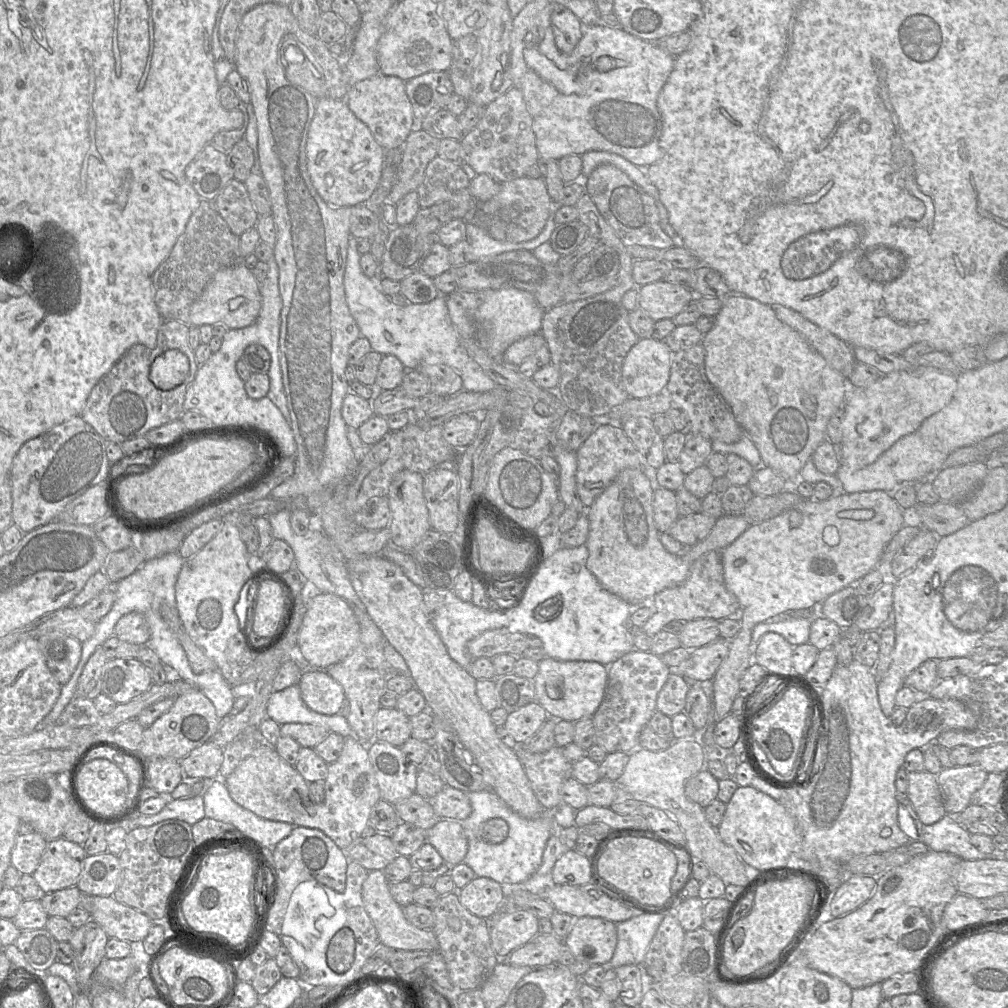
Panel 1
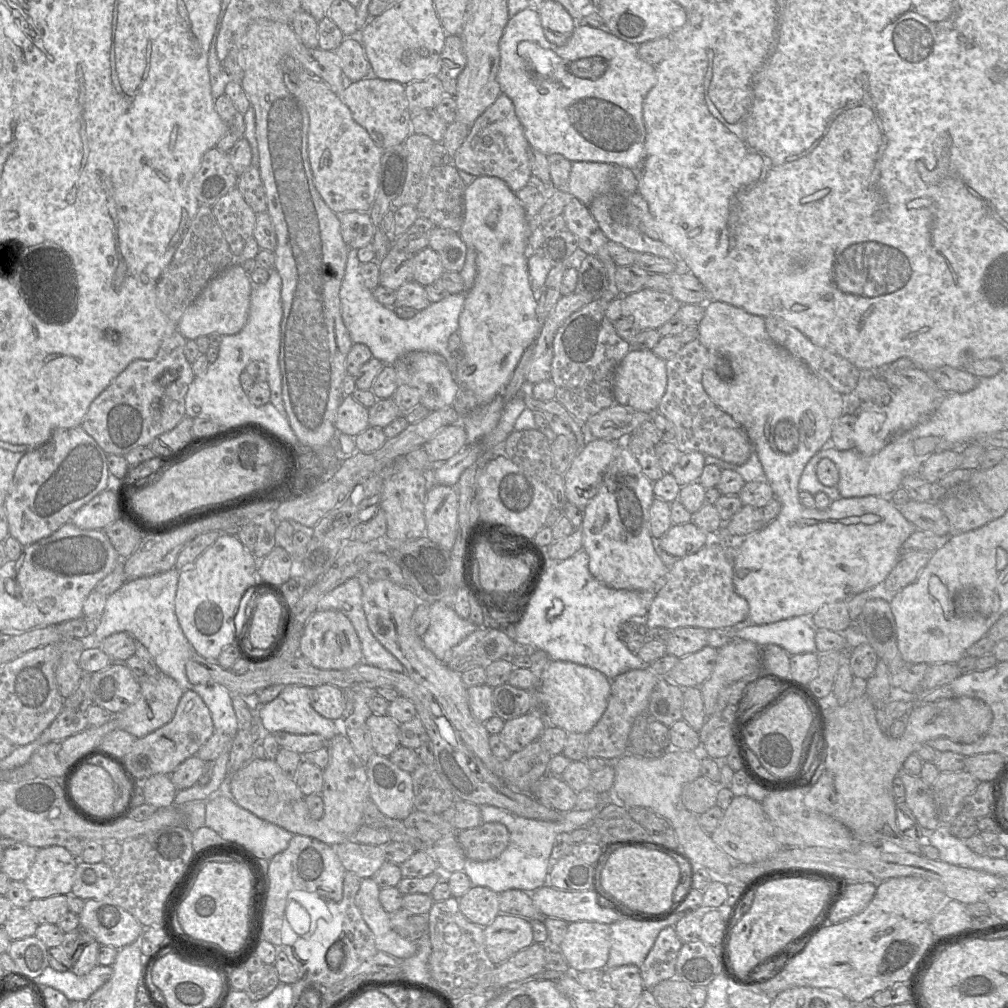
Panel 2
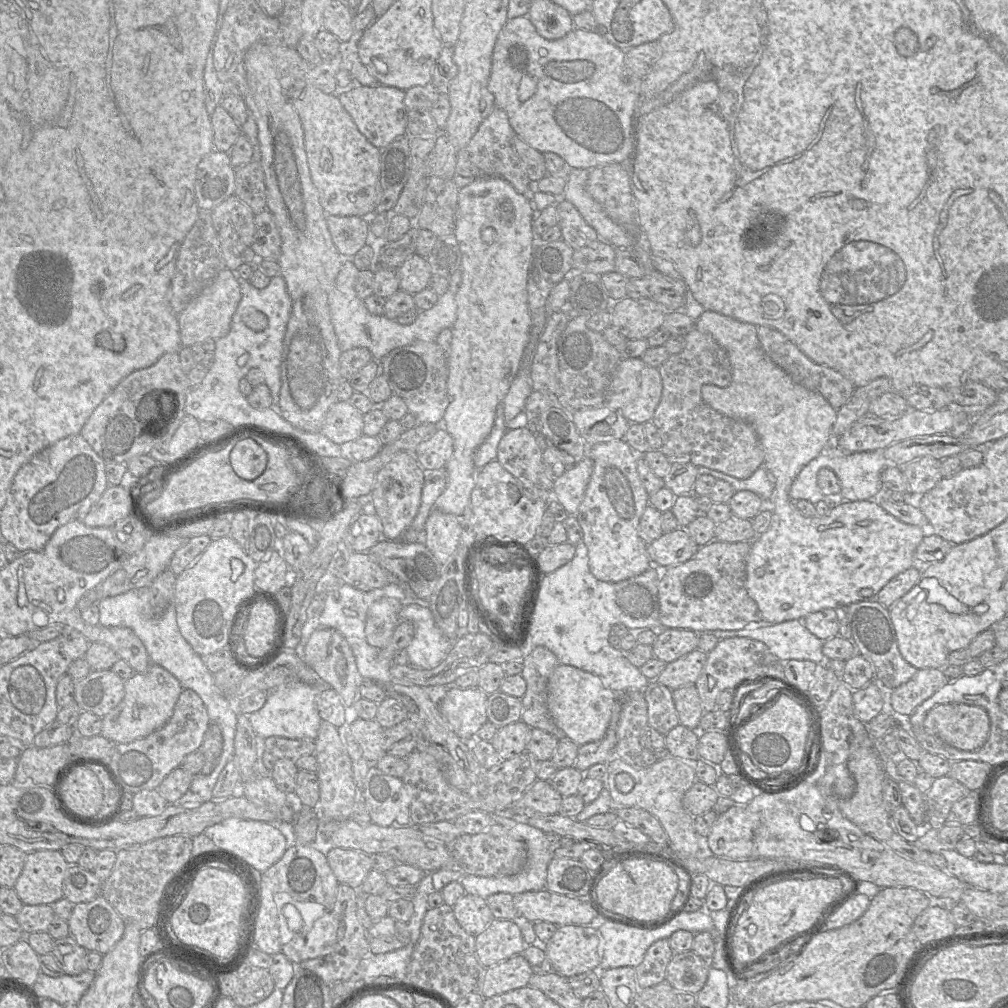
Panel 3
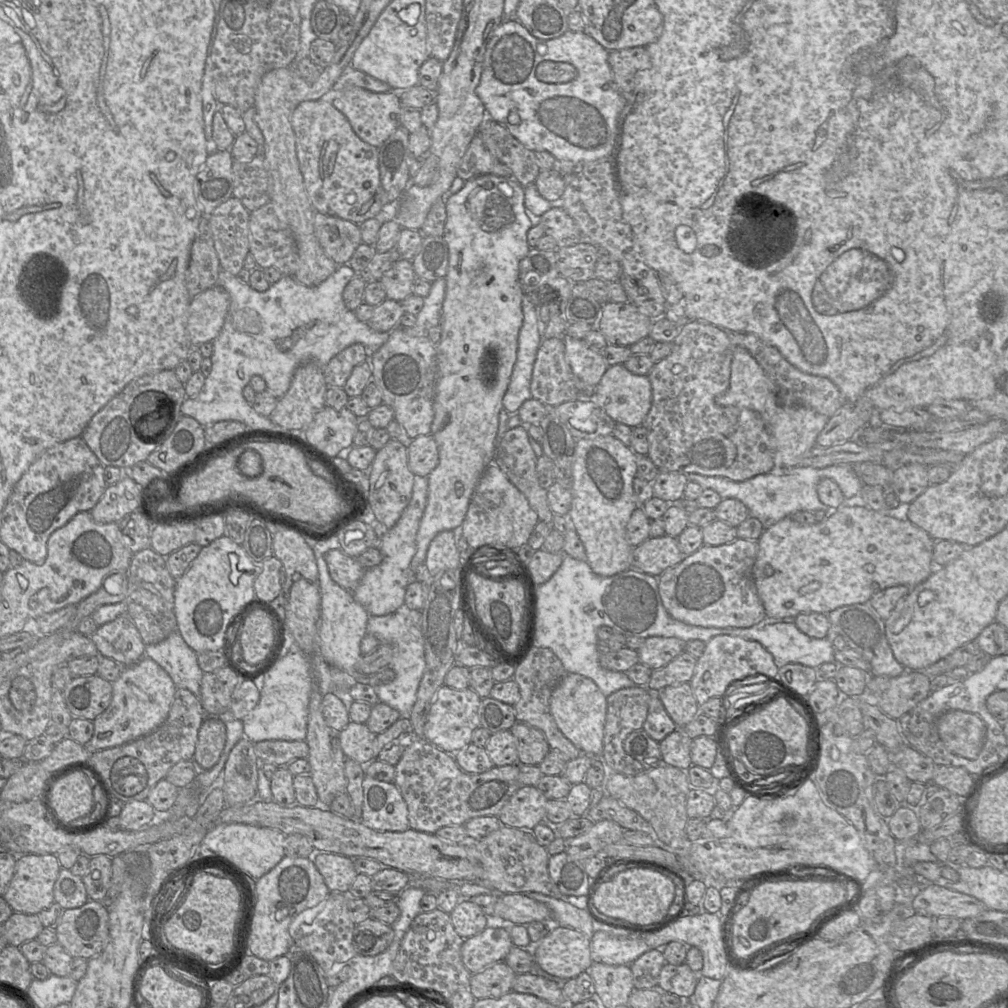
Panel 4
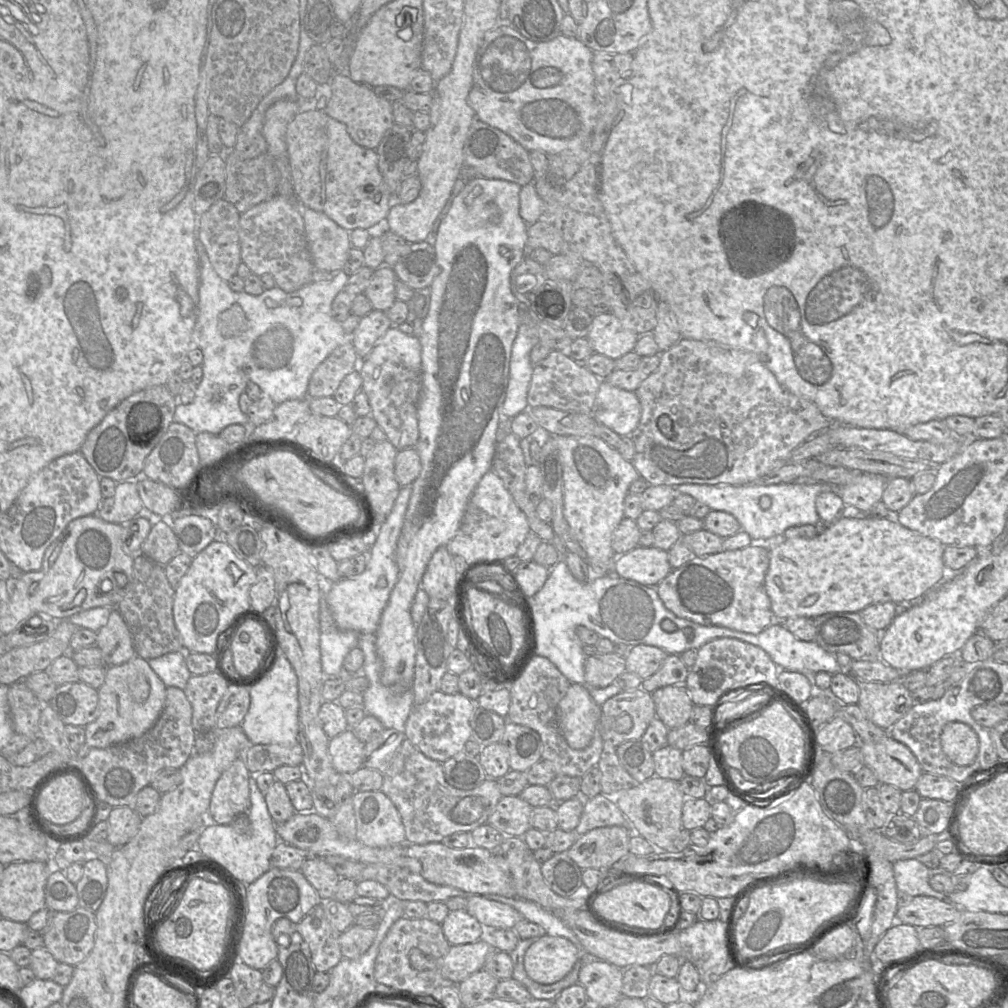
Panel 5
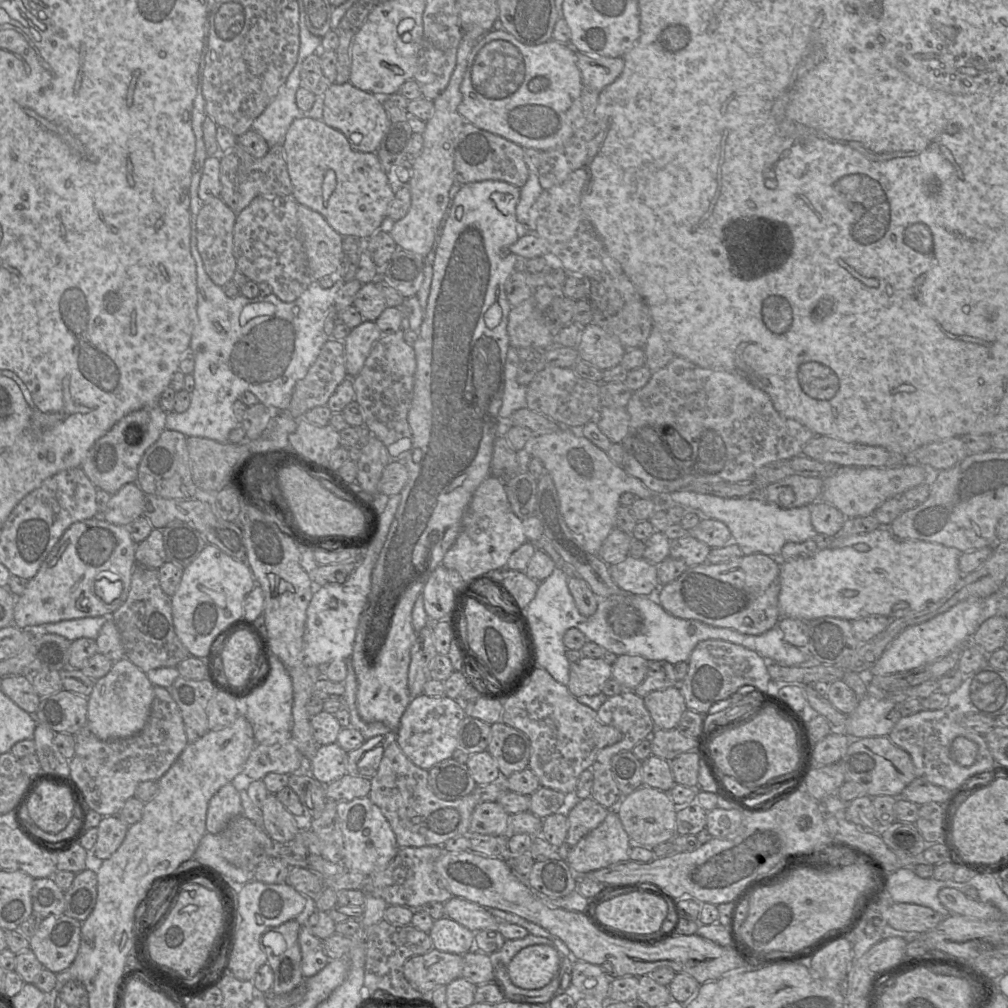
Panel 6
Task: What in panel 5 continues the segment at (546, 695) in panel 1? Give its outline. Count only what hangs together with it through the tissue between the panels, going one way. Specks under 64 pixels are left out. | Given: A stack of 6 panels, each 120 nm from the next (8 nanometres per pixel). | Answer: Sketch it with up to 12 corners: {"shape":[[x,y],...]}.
{"shape":[[570,683],[557,707],[567,744],[591,742],[601,706]]}

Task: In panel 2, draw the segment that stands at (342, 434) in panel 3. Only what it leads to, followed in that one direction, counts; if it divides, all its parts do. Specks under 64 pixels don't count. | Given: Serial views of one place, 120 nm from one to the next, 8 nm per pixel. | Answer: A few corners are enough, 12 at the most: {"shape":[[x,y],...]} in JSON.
{"shape":[[345,396],[338,433],[356,436],[369,427],[369,408]]}

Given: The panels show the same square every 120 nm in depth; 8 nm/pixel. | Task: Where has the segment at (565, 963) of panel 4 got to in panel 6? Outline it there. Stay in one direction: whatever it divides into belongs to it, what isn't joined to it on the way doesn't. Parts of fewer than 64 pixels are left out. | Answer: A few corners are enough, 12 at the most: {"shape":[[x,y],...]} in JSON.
{"shape":[[554,944],[528,946],[509,963],[522,989],[543,988],[559,973]]}

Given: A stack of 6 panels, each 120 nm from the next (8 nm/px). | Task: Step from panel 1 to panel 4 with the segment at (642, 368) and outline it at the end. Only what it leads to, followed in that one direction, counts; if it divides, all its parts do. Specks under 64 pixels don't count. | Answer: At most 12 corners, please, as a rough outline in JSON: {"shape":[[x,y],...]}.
{"shape":[[608,367],[593,400],[616,424],[636,428],[651,408],[647,375]]}

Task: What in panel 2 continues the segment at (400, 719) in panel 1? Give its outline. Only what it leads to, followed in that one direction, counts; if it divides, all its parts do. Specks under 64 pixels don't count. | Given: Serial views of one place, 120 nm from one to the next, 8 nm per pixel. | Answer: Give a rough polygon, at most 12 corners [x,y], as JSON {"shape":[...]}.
{"shape":[[388,715],[366,720],[374,752],[388,757],[399,744],[399,723]]}

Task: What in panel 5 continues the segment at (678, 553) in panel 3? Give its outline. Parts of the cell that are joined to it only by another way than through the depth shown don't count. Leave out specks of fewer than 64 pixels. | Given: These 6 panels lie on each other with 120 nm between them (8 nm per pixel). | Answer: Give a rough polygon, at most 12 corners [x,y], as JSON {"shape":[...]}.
{"shape":[[638,546],[618,555],[621,578],[657,586],[672,571],[668,551]]}

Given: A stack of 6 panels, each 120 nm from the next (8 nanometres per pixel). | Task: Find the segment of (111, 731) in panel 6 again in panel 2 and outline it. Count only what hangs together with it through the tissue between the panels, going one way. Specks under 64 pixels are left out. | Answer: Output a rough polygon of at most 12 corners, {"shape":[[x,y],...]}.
{"shape":[[162,672],[137,679],[116,716],[139,739],[171,721],[184,690]]}

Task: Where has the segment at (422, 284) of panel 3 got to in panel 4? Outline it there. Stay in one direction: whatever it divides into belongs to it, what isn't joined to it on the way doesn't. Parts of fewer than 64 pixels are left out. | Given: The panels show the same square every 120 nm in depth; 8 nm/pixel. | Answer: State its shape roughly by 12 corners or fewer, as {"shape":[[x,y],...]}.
{"shape":[[399,259],[379,281],[386,299],[401,302],[412,294],[412,261]]}

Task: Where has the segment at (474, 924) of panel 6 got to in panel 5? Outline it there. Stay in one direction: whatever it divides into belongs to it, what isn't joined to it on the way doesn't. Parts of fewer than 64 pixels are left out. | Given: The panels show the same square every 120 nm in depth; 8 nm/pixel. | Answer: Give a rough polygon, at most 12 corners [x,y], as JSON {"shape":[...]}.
{"shape":[[469,895],[466,911],[481,925],[512,929],[520,912],[480,895]]}

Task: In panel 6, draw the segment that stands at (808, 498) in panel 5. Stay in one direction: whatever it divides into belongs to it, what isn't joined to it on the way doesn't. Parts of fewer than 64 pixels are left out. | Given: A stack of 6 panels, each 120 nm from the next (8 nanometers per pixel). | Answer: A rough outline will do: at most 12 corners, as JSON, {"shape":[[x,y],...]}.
{"shape":[[692,491],[668,497],[725,523],[742,555],[778,559],[817,534],[811,505]]}

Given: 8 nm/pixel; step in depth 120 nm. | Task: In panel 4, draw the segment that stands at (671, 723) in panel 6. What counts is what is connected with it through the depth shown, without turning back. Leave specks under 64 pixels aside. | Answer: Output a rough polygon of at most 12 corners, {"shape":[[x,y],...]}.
{"shape":[[690,683],[658,690],[668,715],[682,728],[699,714]]}

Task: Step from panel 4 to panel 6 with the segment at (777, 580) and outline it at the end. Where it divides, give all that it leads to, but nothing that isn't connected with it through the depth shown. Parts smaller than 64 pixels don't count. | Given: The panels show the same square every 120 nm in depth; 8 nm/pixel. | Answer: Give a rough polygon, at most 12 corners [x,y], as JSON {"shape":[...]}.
{"shape":[[837,535],[780,563],[781,618],[900,618],[946,597],[962,552]]}

